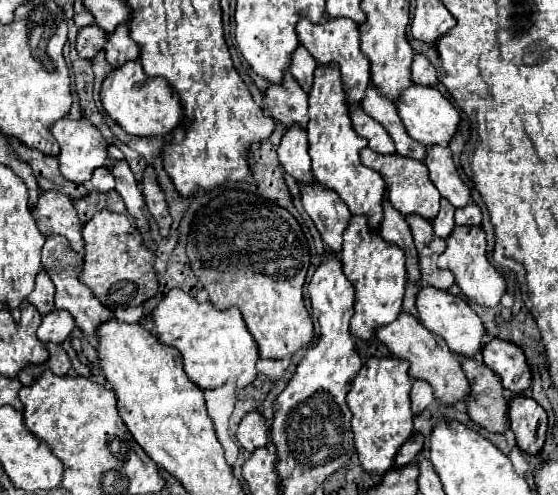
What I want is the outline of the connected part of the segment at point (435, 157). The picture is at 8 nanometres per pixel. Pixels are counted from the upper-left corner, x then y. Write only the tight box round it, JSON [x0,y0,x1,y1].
[425,145,471,207]

